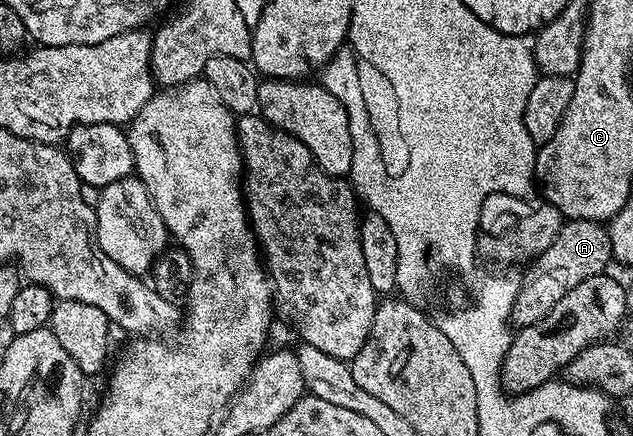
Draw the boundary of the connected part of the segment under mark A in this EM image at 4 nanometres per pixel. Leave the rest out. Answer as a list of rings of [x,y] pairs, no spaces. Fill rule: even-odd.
[[[568,220],[562,226],[560,236],[554,238],[554,243],[544,253],[527,265],[528,268],[520,276],[520,293],[512,303],[512,320],[520,328],[530,326],[558,302],[562,302],[565,294],[570,294],[578,282],[586,282],[586,278],[594,278],[605,271],[609,263],[613,263],[612,234],[611,231],[599,220]]]

